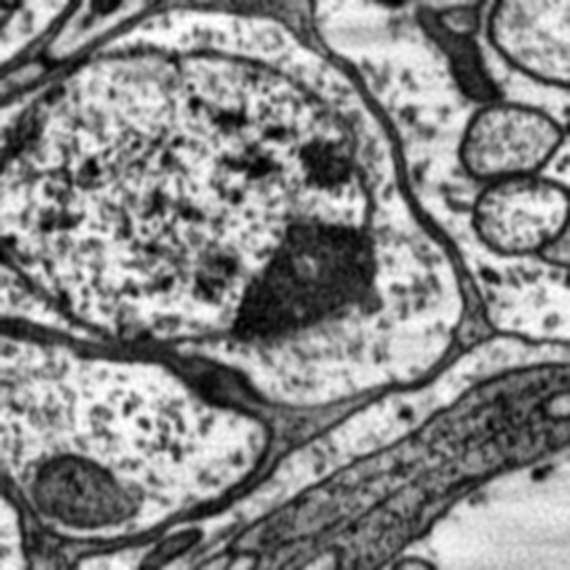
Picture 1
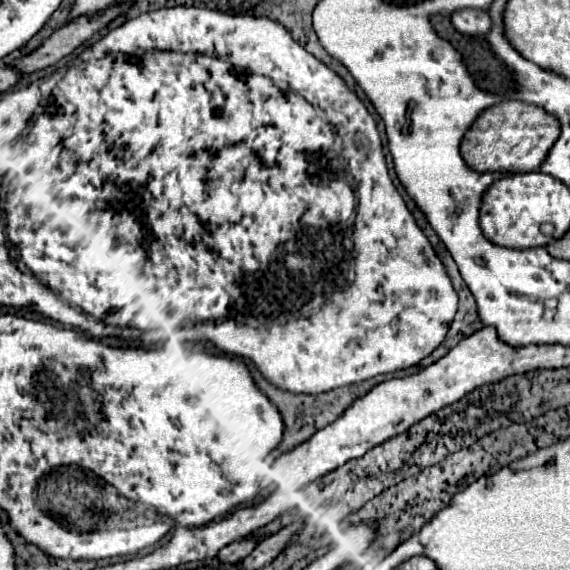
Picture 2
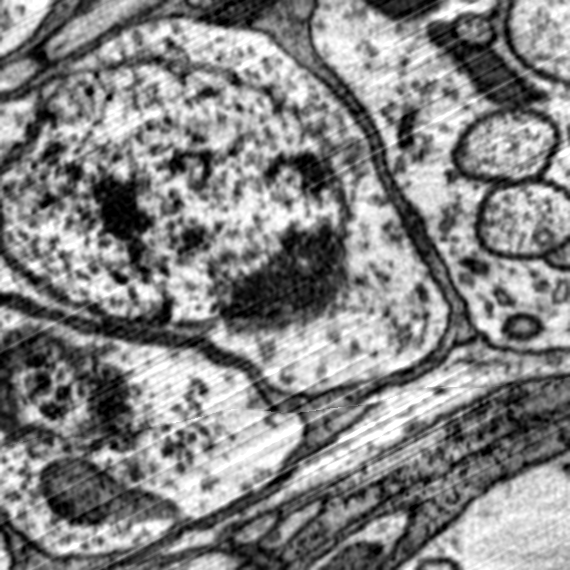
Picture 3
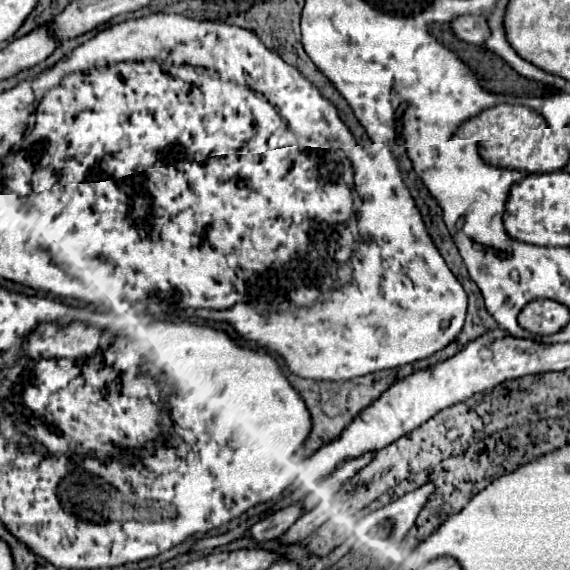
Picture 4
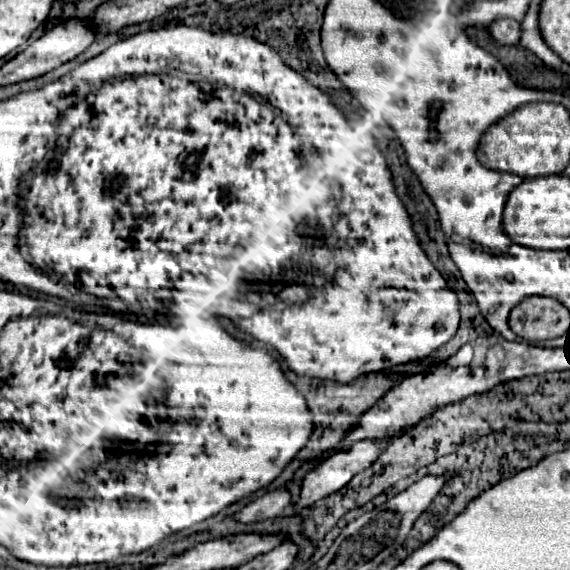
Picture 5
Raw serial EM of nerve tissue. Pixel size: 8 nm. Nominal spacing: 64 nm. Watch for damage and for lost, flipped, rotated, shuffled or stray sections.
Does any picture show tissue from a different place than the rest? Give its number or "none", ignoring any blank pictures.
none

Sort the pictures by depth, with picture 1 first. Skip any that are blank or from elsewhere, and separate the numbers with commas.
1, 2, 3, 4, 5

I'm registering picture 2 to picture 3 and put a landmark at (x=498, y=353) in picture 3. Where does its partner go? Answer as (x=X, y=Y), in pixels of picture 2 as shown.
(x=504, y=346)

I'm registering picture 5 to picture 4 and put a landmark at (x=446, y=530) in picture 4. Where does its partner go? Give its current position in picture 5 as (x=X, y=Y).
(x=441, y=533)

